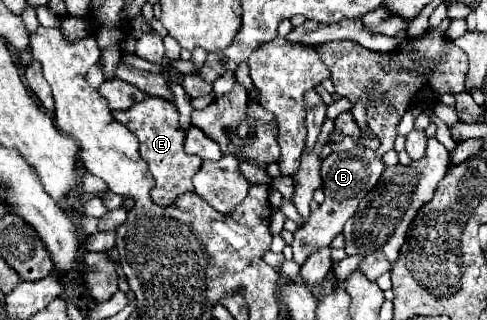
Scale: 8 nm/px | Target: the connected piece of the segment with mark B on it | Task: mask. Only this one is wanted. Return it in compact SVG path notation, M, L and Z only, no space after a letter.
M355 146L355 150L349 152L333 152L323 164L321 164L321 190L325 194L325 202L311 212L309 222L295 232L295 240L291 244L293 248L293 260L301 266L313 250L325 248L331 244L331 240L341 234L343 224L355 214L359 200L379 182L383 174L383 160L377 158L377 154L365 146Z

